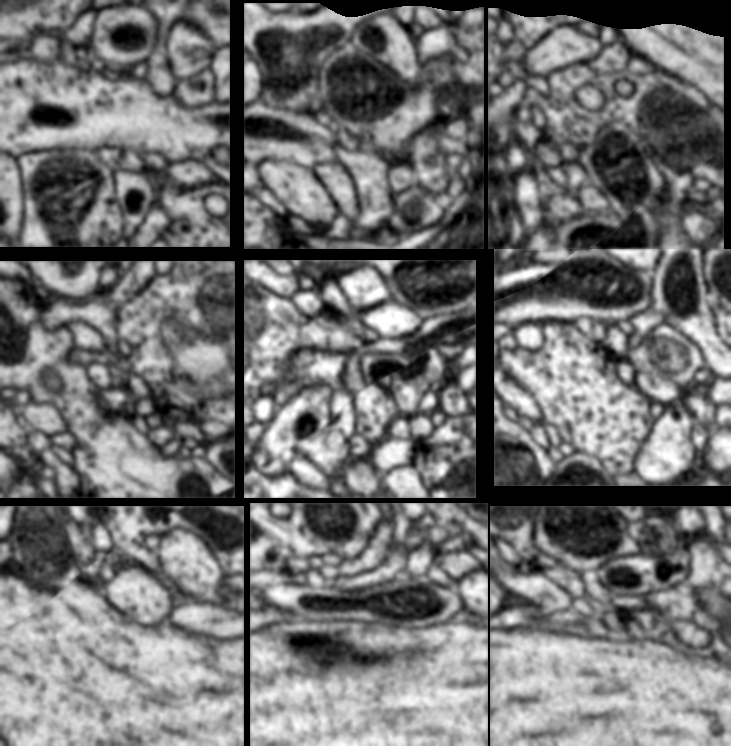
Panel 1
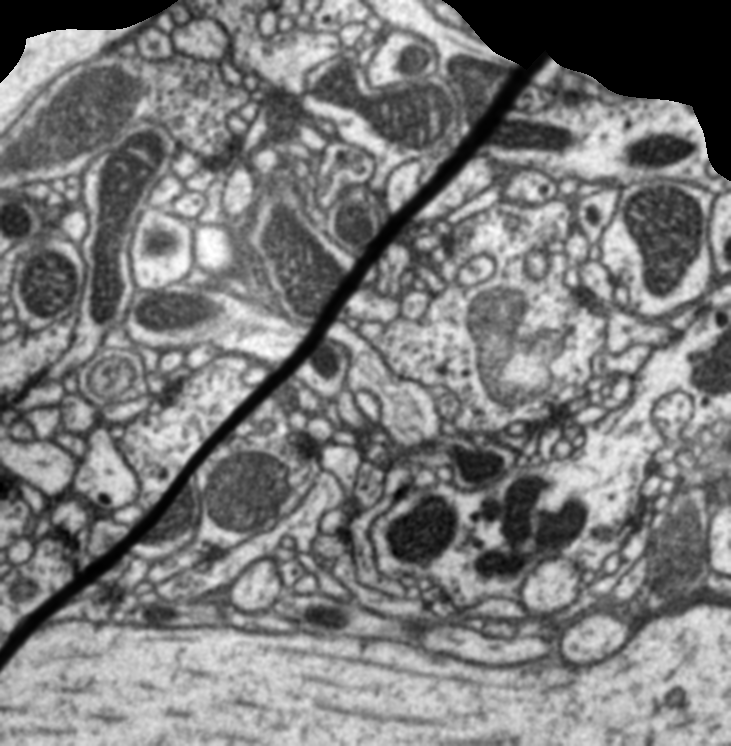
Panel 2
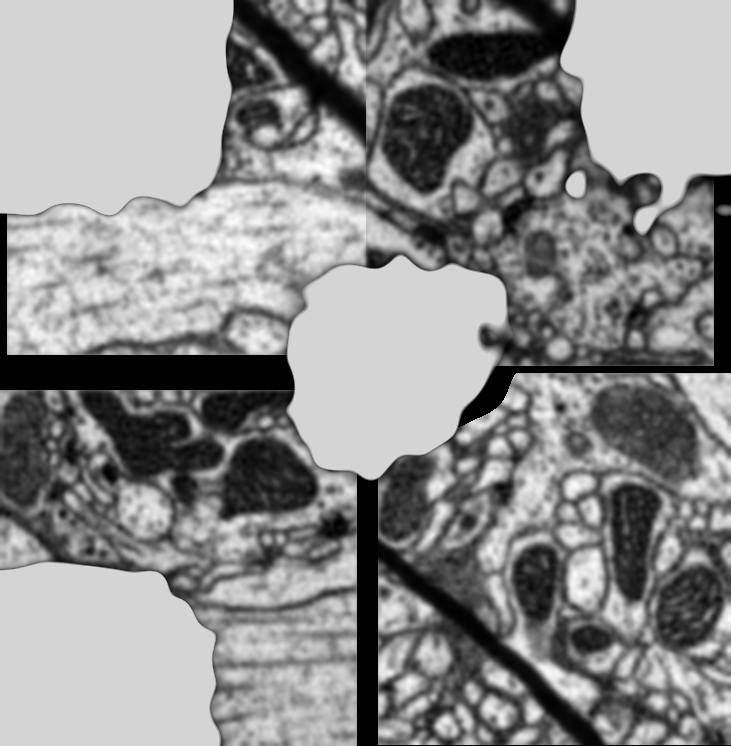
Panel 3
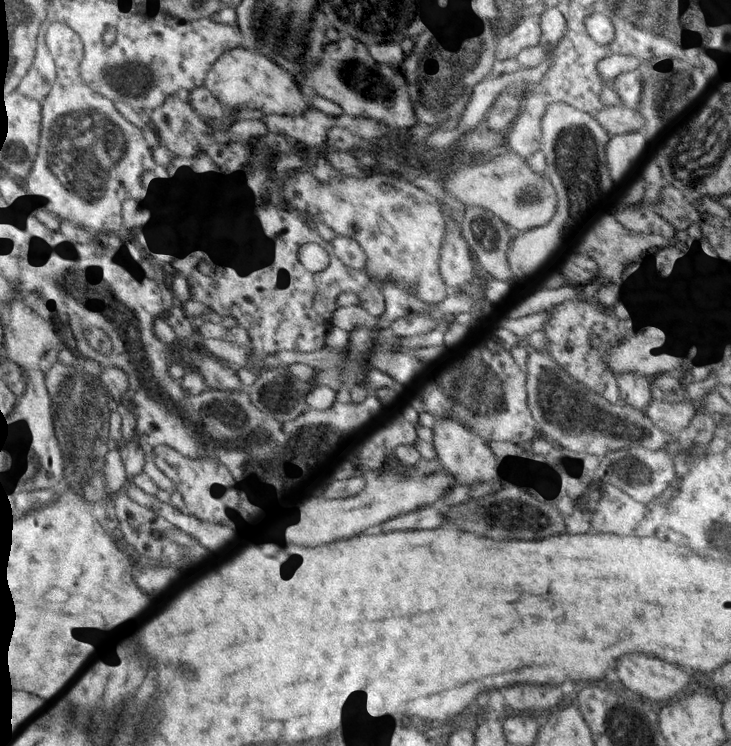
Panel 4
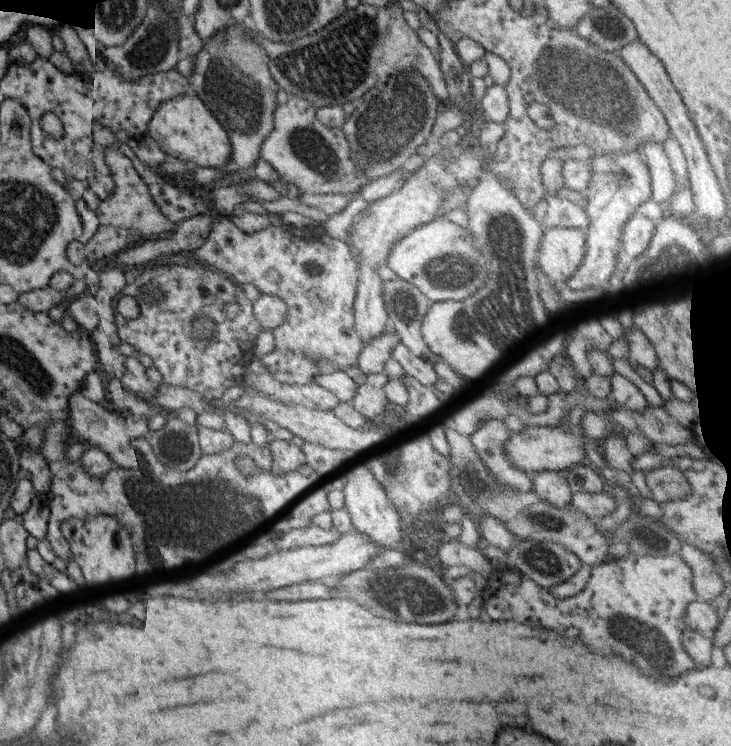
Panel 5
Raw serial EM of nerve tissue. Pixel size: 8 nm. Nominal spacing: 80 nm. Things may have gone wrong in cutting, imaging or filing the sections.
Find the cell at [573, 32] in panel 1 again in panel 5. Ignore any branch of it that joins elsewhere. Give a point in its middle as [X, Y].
[564, 8]

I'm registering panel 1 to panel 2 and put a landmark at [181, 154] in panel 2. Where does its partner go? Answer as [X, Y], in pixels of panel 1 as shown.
[581, 156]

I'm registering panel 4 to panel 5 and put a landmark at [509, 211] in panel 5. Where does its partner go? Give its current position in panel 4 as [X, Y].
[576, 125]

